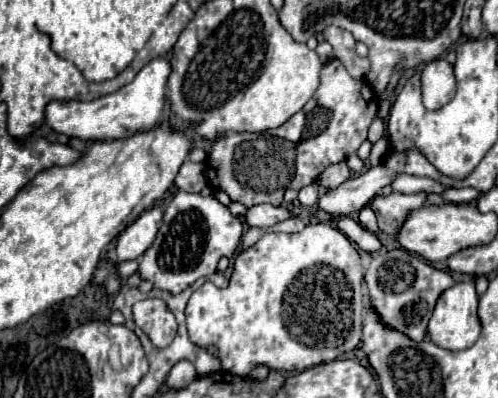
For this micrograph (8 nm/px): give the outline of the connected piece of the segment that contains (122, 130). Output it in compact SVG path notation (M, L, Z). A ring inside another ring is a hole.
M155 57L135 75L129 85L111 95L99 97L95 101L51 101L45 109L45 123L57 133L65 133L67 137L77 137L83 141L113 141L131 137L139 131L151 131L161 123L169 73L169 59Z

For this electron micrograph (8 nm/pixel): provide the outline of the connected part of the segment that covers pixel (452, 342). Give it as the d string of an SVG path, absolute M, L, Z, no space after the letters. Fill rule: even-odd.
M473 281L455 283L447 291L443 291L443 295L439 295L437 305L435 305L429 325L427 325L427 333L435 345L439 345L443 349L451 349L451 351L467 349L479 339L481 323L477 317L477 293L475 293Z

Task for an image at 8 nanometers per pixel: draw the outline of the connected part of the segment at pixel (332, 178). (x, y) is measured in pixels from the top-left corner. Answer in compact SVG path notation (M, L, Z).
M341 161L341 163L337 163L337 165L327 167L327 169L323 171L323 175L319 175L317 183L326 187L328 190L334 190L342 184L343 181L347 181L349 177L351 177L349 167L347 167L345 161Z

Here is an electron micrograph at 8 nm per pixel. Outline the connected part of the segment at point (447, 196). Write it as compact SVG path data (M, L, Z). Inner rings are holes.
M447 187L441 195L445 202L470 203L472 200L475 201L480 196L480 192L475 188Z

